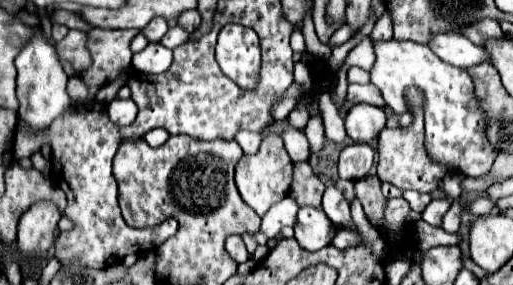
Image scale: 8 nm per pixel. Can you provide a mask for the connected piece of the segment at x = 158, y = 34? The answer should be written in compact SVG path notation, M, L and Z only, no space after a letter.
M153 18L147 28L141 32L149 42L159 42L167 32L167 22L163 18Z

